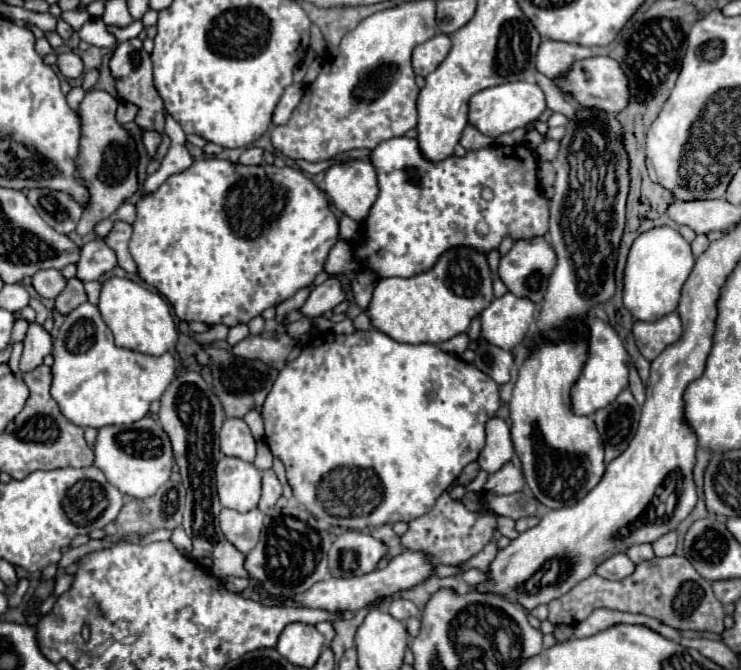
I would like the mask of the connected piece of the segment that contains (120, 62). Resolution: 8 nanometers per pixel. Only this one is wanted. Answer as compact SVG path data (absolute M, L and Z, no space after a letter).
M135 37L135 39L129 39L129 41L119 43L119 47L117 47L115 53L113 53L113 59L111 59L109 67L111 67L113 77L117 79L117 91L119 91L121 101L135 103L135 105L139 107L139 115L137 115L135 123L137 123L139 127L143 127L143 129L157 131L157 133L161 133L161 137L163 137L161 147L159 147L157 153L155 153L155 159L153 159L153 161L149 163L149 167L147 167L147 173L151 175L151 173L155 173L155 171L159 169L159 165L161 165L161 161L163 161L163 157L165 157L165 153L167 153L167 149L171 147L171 139L167 139L167 135L163 135L163 123L165 123L163 111L165 111L165 109L163 109L163 101L161 101L161 97L159 97L159 93L157 93L157 89L155 89L155 85L153 85L151 59L149 59L149 53L143 51L141 39Z

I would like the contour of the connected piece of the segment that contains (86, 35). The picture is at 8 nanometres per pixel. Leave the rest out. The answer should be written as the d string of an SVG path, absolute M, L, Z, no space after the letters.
M99 17L89 19L77 33L79 33L79 37L81 37L85 43L89 43L89 45L105 47L105 49L115 49L115 47L117 47L115 35L107 29L107 25L105 25Z

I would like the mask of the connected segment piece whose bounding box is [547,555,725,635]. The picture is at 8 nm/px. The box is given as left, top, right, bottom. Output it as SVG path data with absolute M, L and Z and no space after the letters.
M679 555L655 557L651 561L639 563L635 573L621 581L609 581L603 577L591 575L585 581L581 581L579 585L575 585L569 593L565 593L565 597L553 599L547 605L549 621L553 625L577 625L577 623L585 621L599 607L651 615L681 631L683 629L711 631L717 635L721 635L725 631L723 605L713 595L711 583L707 579L703 579L685 557L679 557Z

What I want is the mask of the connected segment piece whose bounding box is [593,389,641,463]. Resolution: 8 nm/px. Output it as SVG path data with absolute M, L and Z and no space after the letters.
M629 389L621 391L609 407L593 413L593 421L597 423L597 429L605 443L605 463L613 461L627 449L629 441L637 433L639 417L641 407Z

